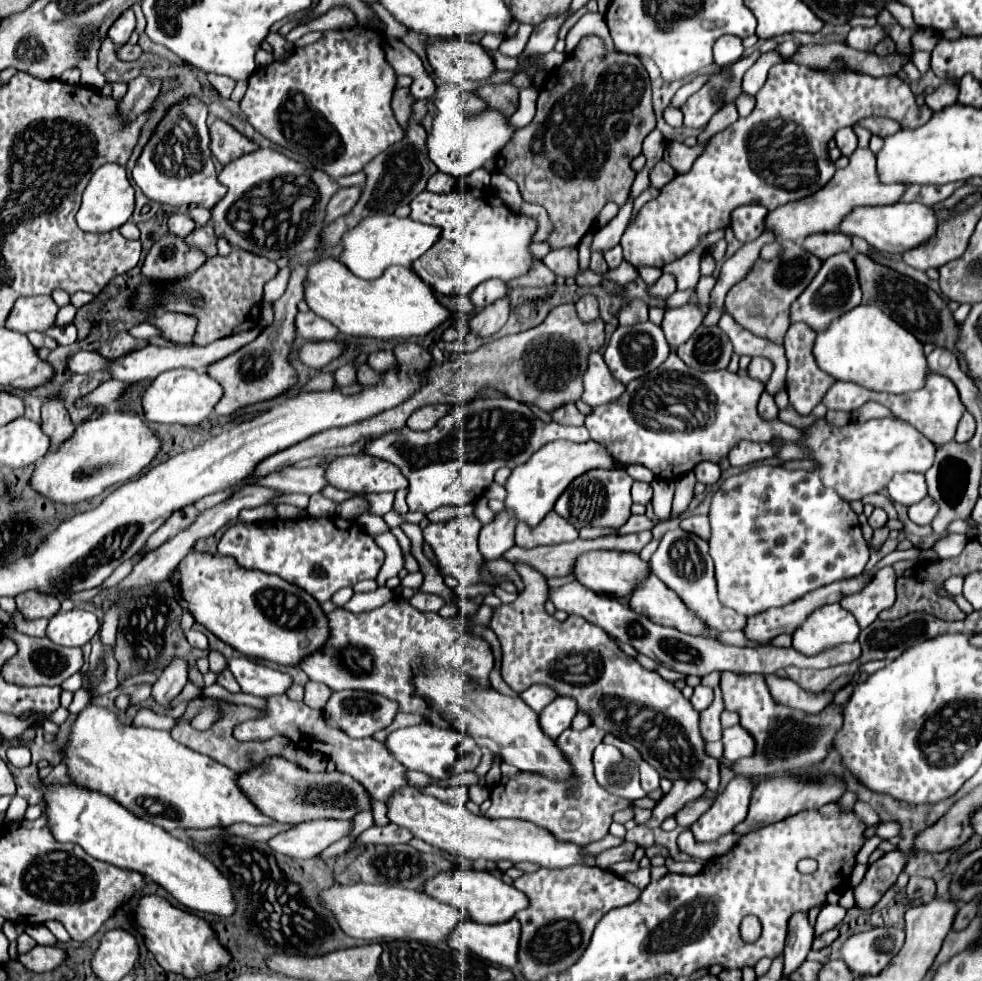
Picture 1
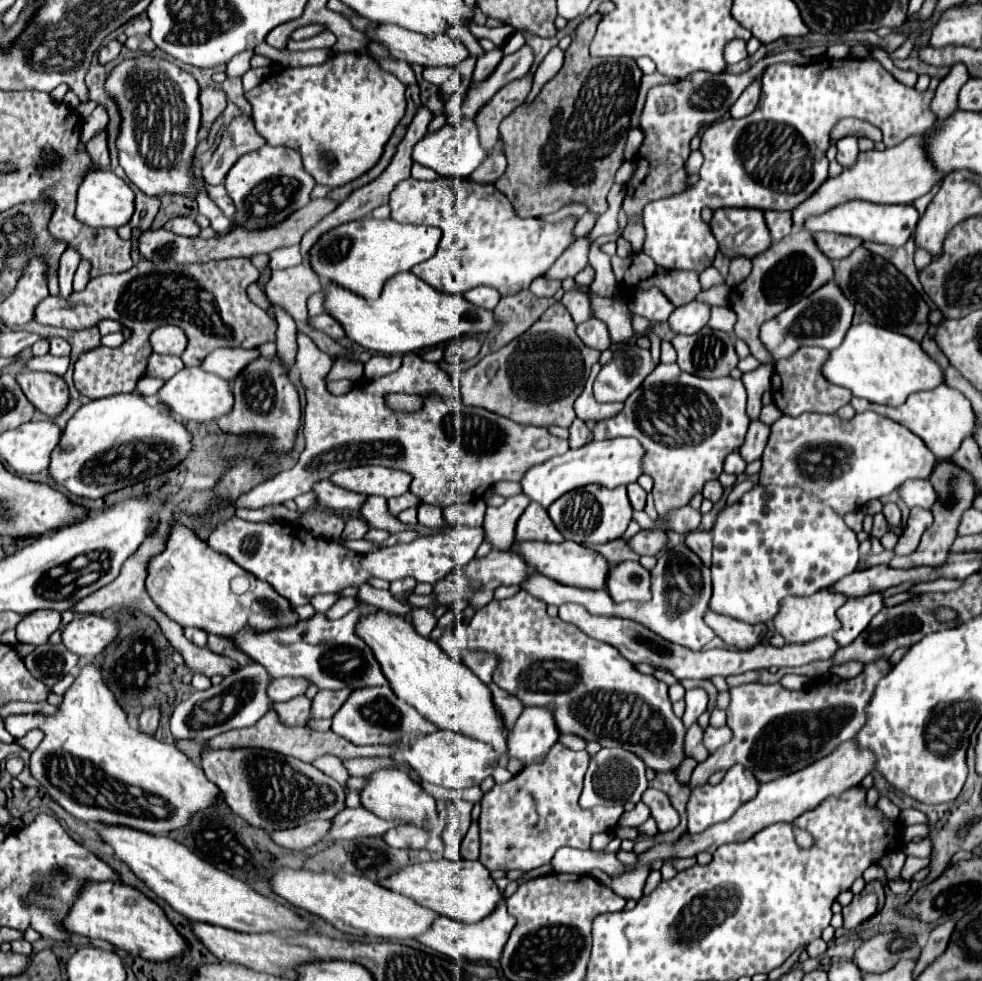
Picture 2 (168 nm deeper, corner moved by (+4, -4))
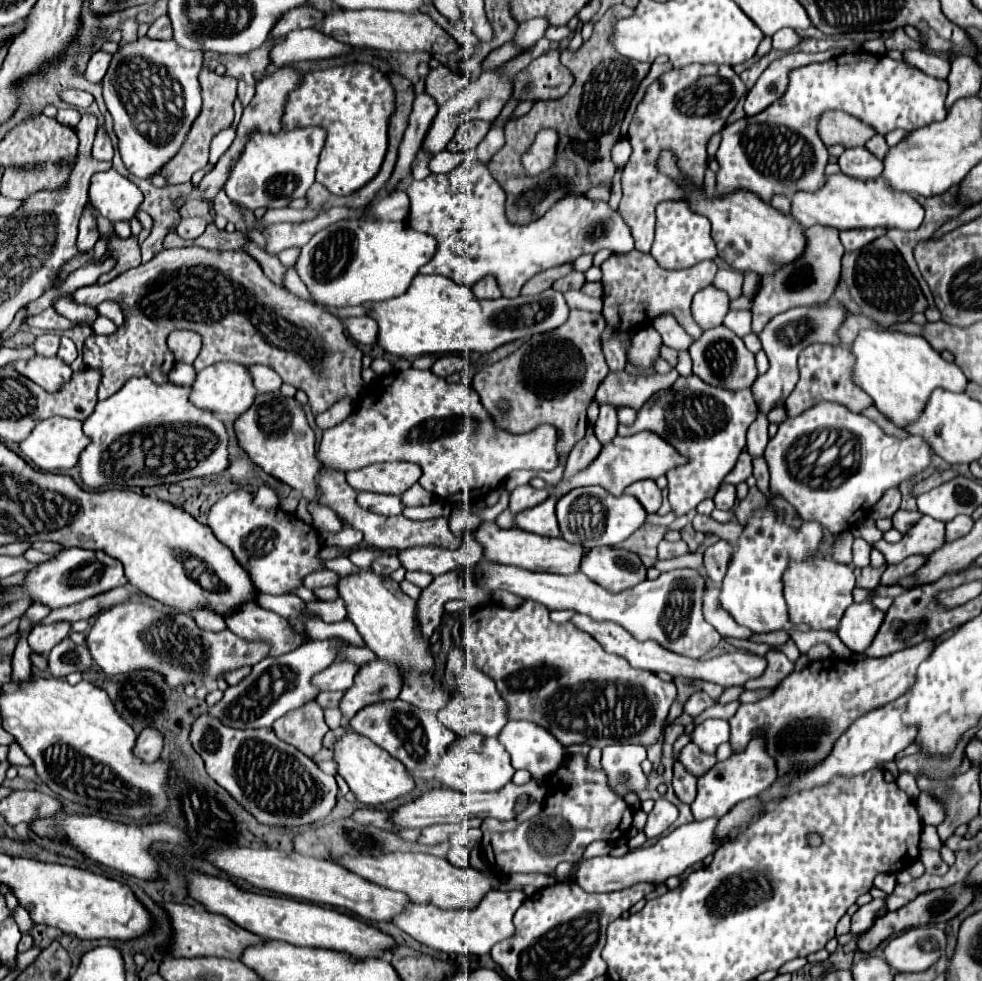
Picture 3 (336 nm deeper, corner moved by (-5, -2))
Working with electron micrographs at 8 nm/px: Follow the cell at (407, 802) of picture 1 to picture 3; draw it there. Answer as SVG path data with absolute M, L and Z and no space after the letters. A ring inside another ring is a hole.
M348 730L332 748L336 752L334 760L338 762L340 776L344 776L350 790L356 794L356 800L360 800L362 804L370 804L370 806L388 804L388 802L394 802L396 798L402 798L414 792L416 782L412 774L406 770L406 766L402 766L402 762L392 758L386 750L378 748L368 738Z

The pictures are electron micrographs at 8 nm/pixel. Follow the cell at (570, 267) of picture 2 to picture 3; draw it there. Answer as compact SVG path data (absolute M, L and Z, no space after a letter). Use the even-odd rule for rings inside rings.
M568 262L568 264L562 264L558 268L550 268L550 270L544 270L542 274L536 274L534 278L530 278L530 282L526 282L526 286L522 288L522 294L528 296L528 294L540 294L544 290L548 290L558 278L566 276L574 272L574 264Z

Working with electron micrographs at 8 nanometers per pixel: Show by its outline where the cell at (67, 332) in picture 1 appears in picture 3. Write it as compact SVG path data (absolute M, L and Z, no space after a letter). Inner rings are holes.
M62 336L62 340L60 340L60 350L58 350L58 358L64 360L66 364L72 364L72 362L76 360L76 356L78 356L78 352L76 352L74 342L72 342L70 338Z

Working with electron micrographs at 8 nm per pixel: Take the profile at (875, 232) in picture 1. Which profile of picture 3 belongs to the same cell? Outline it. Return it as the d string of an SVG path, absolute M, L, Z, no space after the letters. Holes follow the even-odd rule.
M848 174L828 176L826 184L816 192L798 192L792 196L792 216L804 228L822 224L832 226L836 230L852 230L852 228L878 228L886 226L886 230L898 228L904 232L918 230L924 220L924 208L910 194L892 192L884 178L860 180Z

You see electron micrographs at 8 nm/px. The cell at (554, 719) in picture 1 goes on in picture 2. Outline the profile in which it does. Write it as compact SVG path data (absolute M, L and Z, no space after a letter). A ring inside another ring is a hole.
M525 708L507 736L509 758L521 760L523 766L541 764L557 738L559 732L551 712L545 712L545 708Z

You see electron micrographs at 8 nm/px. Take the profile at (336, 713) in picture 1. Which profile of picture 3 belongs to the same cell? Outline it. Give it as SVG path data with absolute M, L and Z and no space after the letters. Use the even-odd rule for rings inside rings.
M396 698L396 702L380 702L378 706L366 706L366 710L360 710L354 718L348 720L348 726L384 748L390 756L398 758L414 776L428 774L438 762L440 754L446 750L446 746L456 738L452 730L446 730L446 726L438 724L438 718L432 712L408 704L400 698Z

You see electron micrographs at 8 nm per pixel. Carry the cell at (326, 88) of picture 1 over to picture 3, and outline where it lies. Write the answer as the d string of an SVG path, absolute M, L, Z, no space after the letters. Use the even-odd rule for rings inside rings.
M350 62L344 66L304 74L302 86L298 86L298 90L294 90L290 98L286 98L286 114L282 114L282 128L294 130L302 126L322 126L326 130L326 142L316 168L316 180L324 184L332 194L346 196L362 188L378 174L388 148L390 114L394 114L394 86L390 86L388 74L370 64Z

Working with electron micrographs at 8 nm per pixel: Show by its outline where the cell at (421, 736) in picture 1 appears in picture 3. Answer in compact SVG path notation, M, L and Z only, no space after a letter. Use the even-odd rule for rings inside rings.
M470 734L466 738L456 738L454 744L446 748L446 754L438 760L438 766L432 770L432 778L442 782L444 786L458 790L462 794L484 792L484 790L500 790L514 776L514 768L510 764L510 754L496 738L486 738L482 734Z

